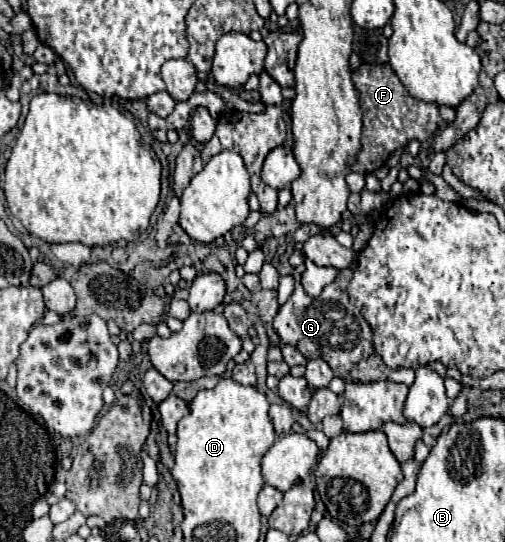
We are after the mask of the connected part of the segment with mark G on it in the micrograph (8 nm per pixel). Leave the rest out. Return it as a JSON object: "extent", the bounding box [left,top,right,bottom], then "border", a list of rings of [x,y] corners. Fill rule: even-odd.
{"extent":[273,265,409,381],"border":[[[305,265],[295,267],[295,291],[289,297],[289,301],[279,307],[279,313],[275,315],[273,327],[283,343],[289,343],[297,347],[307,359],[321,357],[329,363],[335,377],[341,377],[343,381],[381,381],[381,379],[395,379],[403,381],[403,375],[409,371],[393,371],[389,369],[383,359],[373,351],[373,331],[359,309],[355,309],[349,303],[347,297],[347,283],[353,275],[351,269],[339,271],[335,281],[323,289],[319,297],[309,297],[301,287],[301,273],[305,271]]]}

